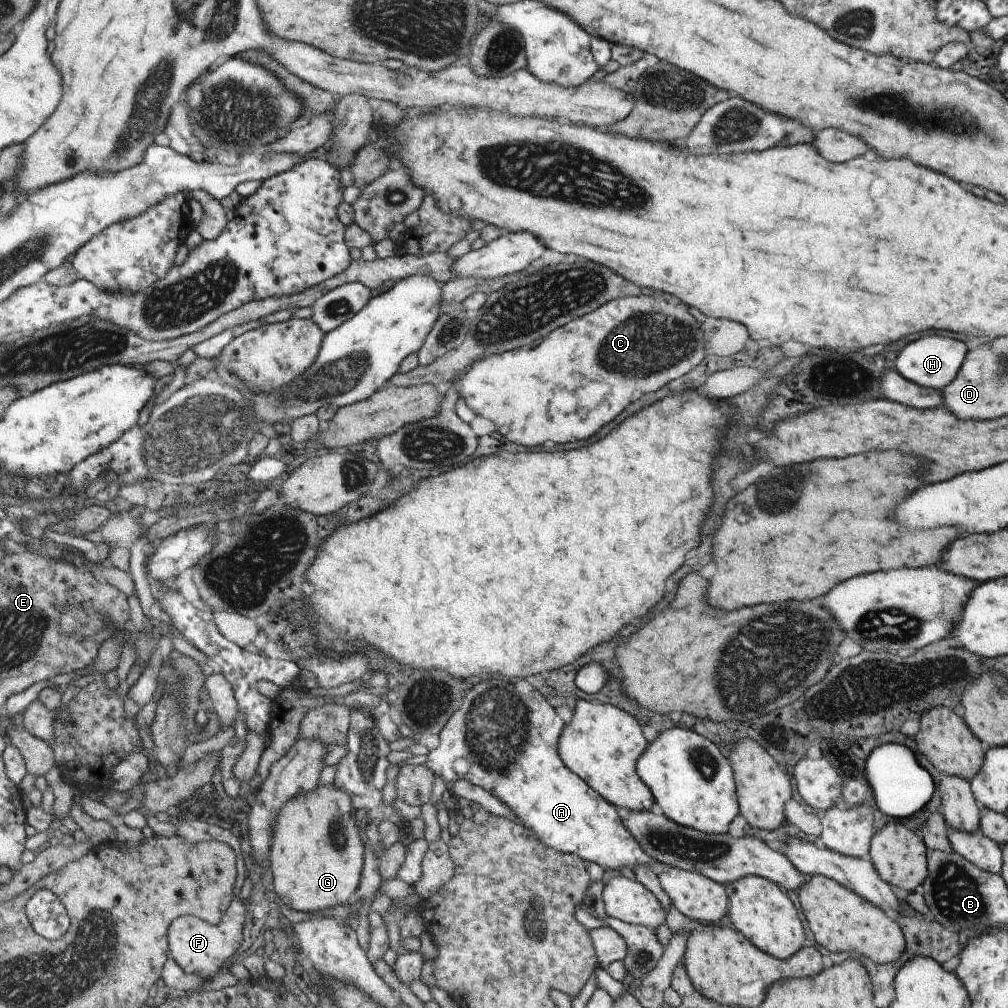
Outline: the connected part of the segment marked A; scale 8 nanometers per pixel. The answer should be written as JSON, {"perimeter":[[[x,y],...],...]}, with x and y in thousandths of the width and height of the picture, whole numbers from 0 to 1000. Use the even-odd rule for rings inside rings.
{"perimeter":[[[483,675],[465,685],[459,694],[459,700],[437,726],[435,741],[424,749],[423,758],[433,770],[439,772],[444,780],[455,773],[461,773],[486,786],[538,834],[556,844],[573,847],[579,855],[590,855],[598,864],[605,861],[615,865],[618,859],[626,863],[632,858],[651,862],[651,855],[636,843],[634,836],[619,820],[617,805],[596,792],[559,756],[554,742],[561,719],[537,687],[527,685],[519,688],[513,687],[511,678],[503,675]]]}

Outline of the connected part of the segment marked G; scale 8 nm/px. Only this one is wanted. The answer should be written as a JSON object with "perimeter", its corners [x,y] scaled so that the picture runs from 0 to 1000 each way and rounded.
{"perimeter":[[[330,777],[296,788],[279,801],[267,849],[274,887],[299,905],[316,905],[332,897],[349,895],[362,857],[349,790]]]}

